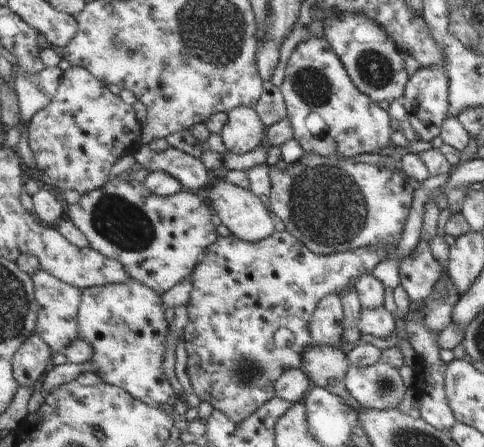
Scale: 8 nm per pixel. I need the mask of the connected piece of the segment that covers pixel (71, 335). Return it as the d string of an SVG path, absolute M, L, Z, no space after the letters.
M41 270L33 276L37 300L39 300L39 328L37 334L55 350L55 354L65 354L79 338L83 338L83 326L79 320L79 310L83 306L83 292L81 288L59 280L53 272Z

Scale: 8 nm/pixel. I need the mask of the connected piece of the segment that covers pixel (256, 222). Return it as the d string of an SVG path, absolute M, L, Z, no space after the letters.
M221 178L221 182L213 184L209 190L209 204L213 208L213 212L221 218L221 224L235 236L239 236L243 242L249 244L261 244L263 240L269 240L271 236L277 234L277 226L271 220L269 204L267 200L259 198L253 190L245 190L241 186L235 186L227 180Z

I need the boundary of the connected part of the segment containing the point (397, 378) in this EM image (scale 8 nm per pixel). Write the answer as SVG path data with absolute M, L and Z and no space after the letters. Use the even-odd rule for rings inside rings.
M383 360L369 368L351 364L347 370L347 388L361 406L379 412L397 410L407 392L399 368Z

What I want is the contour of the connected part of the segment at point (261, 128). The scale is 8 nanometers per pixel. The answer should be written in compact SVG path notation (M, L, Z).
M241 106L229 112L229 122L221 138L231 154L245 156L267 144L267 128L253 108Z

